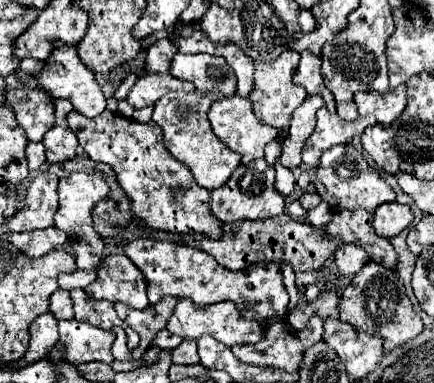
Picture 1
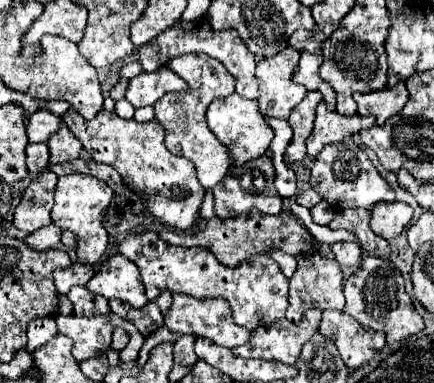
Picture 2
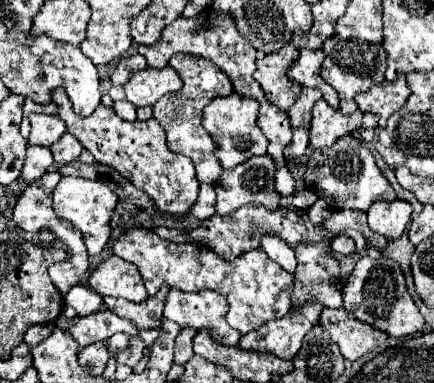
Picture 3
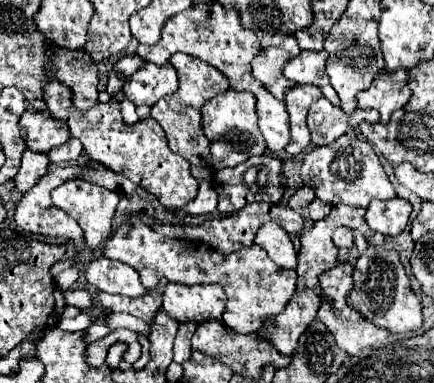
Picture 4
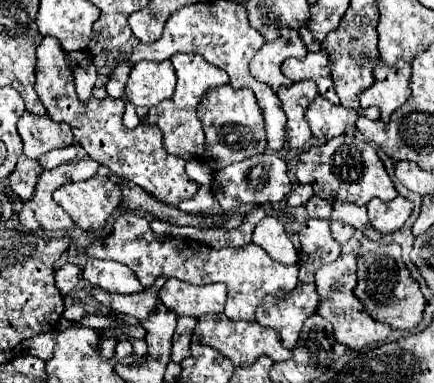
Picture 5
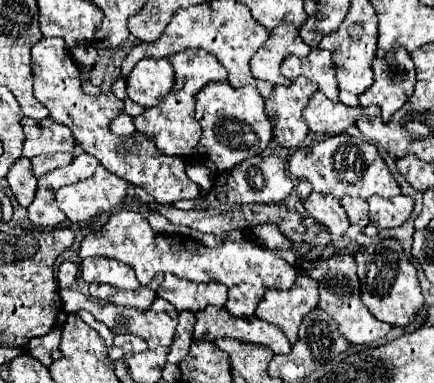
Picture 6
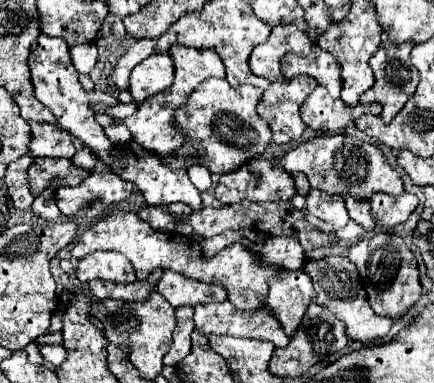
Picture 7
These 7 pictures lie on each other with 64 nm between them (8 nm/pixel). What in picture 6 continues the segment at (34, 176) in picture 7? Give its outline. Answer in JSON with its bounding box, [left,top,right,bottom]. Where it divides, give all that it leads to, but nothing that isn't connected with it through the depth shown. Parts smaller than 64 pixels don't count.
[30,152,73,178]

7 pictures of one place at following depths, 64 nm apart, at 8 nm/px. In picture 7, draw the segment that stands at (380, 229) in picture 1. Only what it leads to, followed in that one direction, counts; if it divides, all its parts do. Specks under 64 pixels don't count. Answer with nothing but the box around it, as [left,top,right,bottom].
[370,192,418,228]

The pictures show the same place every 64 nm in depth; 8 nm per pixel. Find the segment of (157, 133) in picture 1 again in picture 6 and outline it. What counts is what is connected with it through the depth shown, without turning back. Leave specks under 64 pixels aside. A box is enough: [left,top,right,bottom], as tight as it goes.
[32,36,200,204]

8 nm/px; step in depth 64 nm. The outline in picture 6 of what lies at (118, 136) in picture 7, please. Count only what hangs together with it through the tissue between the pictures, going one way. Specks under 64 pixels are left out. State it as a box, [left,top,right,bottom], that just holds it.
[112,114,134,136]

